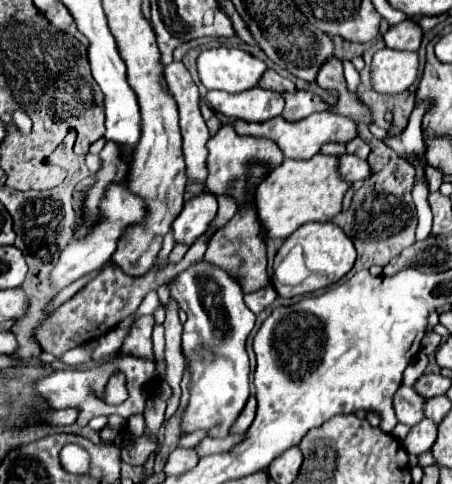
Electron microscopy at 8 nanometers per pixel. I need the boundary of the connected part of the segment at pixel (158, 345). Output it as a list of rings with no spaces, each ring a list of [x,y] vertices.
[[[155,325],[155,329],[153,329],[153,353],[155,353],[155,359],[157,359],[157,361],[163,359],[163,351],[165,351],[163,325]]]

